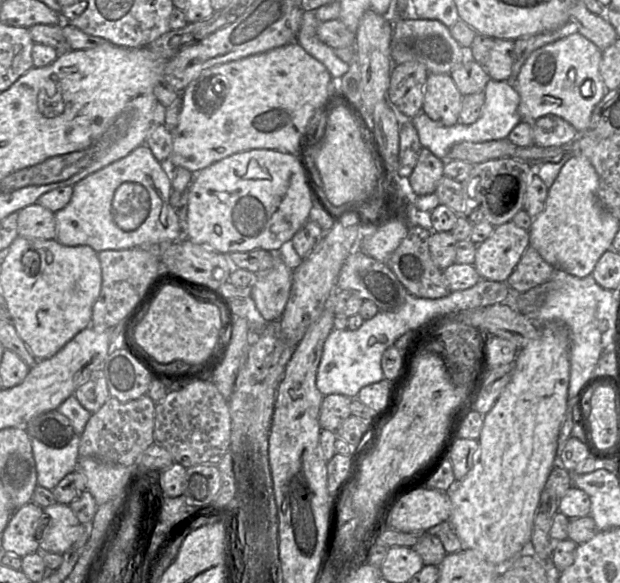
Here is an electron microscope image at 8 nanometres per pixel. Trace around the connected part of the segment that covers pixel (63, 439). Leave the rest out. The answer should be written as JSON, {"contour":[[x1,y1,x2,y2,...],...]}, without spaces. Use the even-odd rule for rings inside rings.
{"contour":[[57,410,33,418,25,428,31,437,52,448,63,448,75,434,70,420]]}

